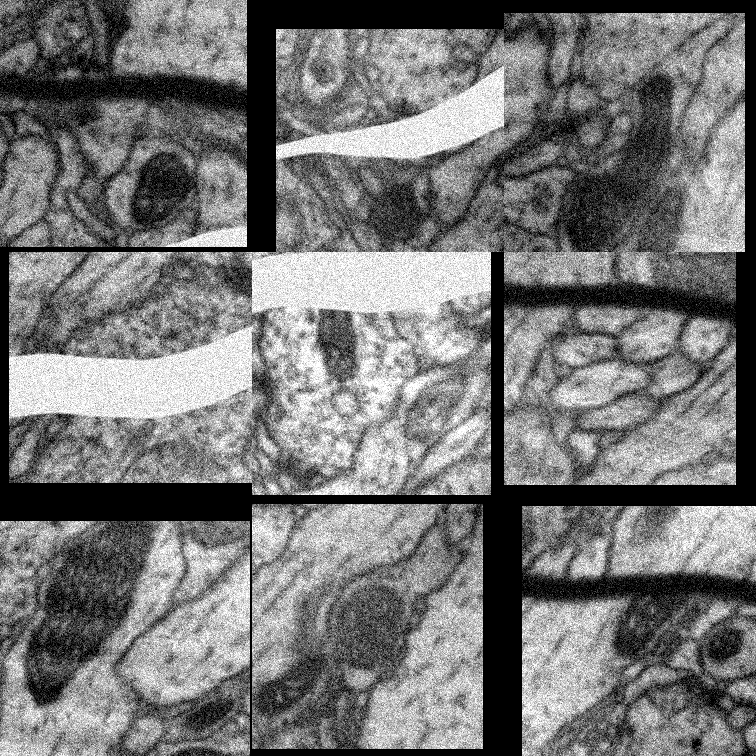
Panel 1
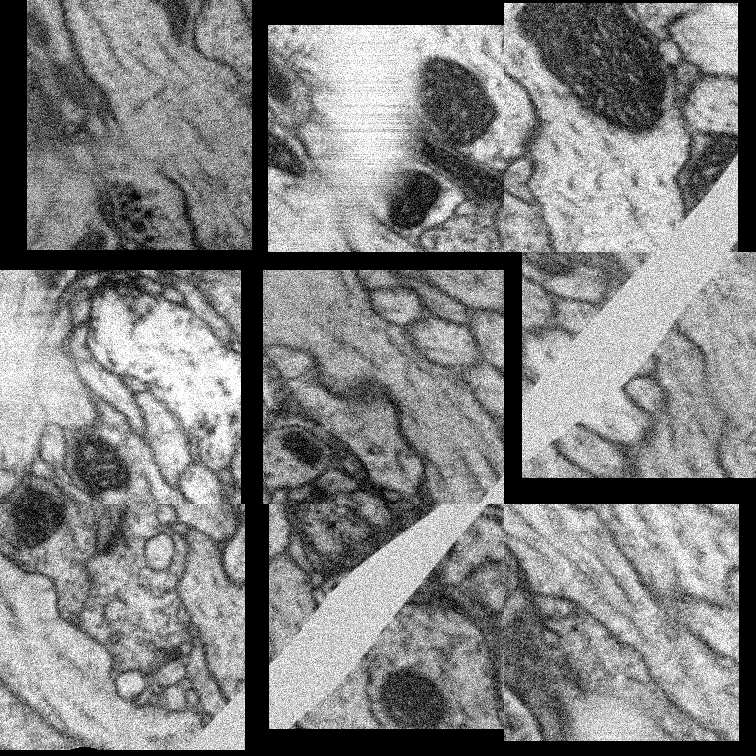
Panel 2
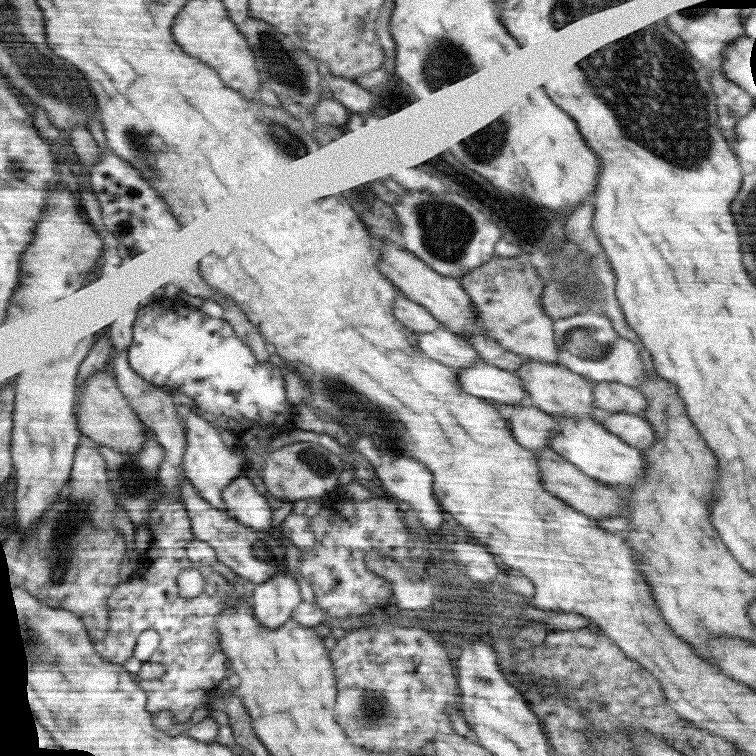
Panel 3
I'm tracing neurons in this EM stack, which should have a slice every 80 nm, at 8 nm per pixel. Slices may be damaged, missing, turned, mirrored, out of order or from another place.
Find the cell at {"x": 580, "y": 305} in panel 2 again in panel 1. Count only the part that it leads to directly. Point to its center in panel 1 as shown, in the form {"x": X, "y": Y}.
{"x": 603, "y": 318}

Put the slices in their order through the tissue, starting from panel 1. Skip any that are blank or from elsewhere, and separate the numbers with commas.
1, 3, 2

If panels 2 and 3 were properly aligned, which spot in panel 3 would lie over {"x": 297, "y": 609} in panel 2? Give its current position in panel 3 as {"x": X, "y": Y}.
{"x": 306, "y": 664}

